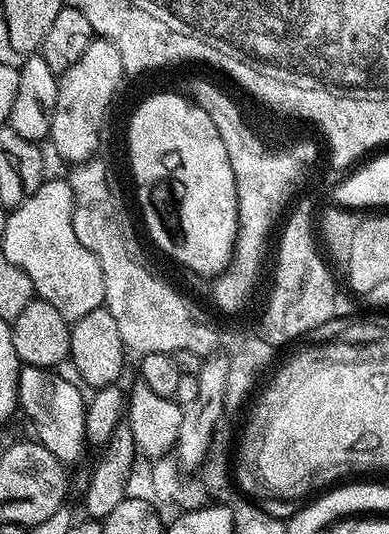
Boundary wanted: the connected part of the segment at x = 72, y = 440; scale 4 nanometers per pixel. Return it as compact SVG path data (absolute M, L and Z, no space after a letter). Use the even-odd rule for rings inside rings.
M46 369L43 373L33 373L33 377L17 376L17 396L19 398L19 409L23 414L30 417L32 428L35 429L41 425L41 432L35 435L36 440L45 437L40 442L43 447L51 451L52 455L57 456L60 461L65 457L74 457L76 462L84 458L85 445L87 438L85 436L85 406L86 398L81 398L81 393L77 390L78 386L74 382L60 377L56 371L50 372ZM33 381L33 385L29 385Z

